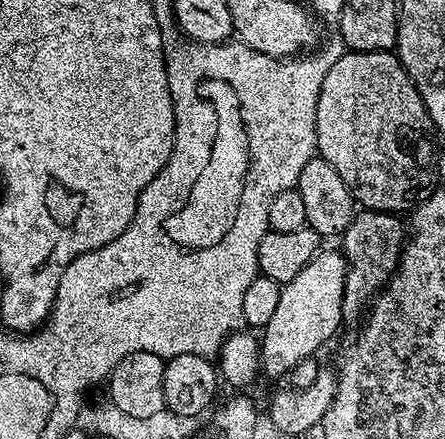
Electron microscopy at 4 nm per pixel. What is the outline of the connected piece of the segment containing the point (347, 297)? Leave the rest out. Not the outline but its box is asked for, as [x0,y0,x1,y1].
[342,211,406,322]

